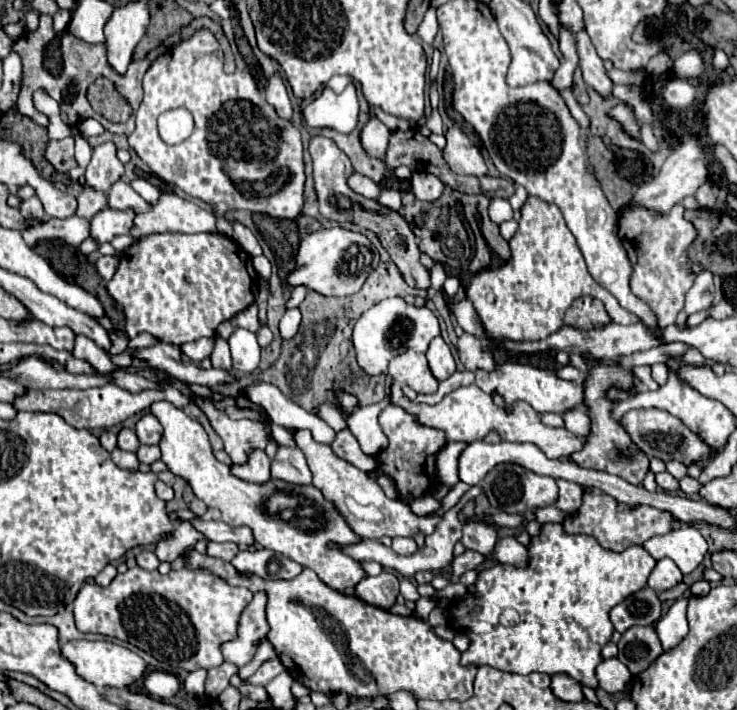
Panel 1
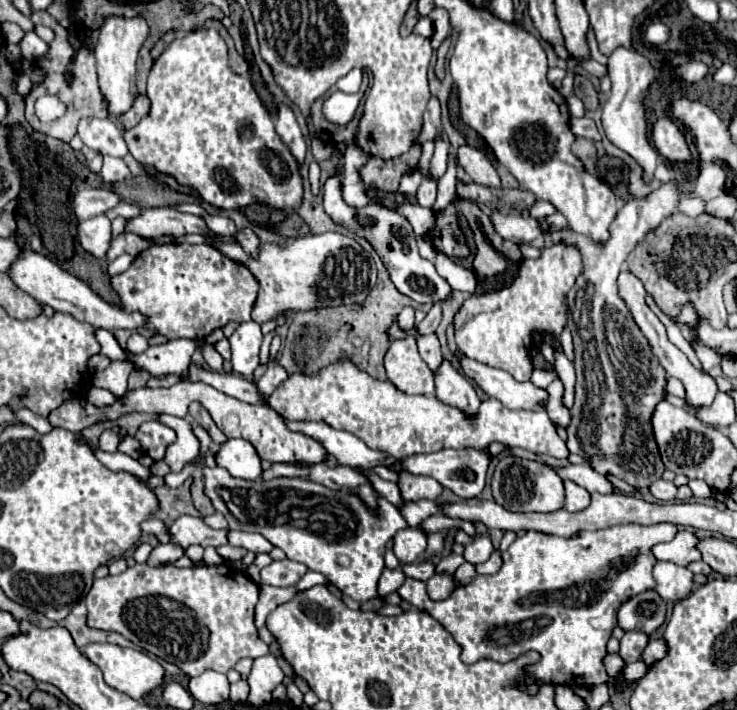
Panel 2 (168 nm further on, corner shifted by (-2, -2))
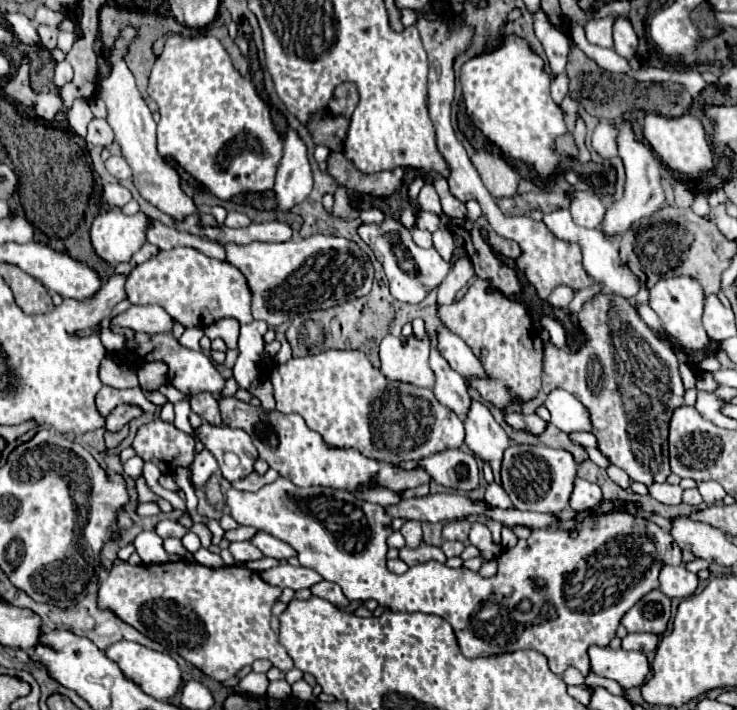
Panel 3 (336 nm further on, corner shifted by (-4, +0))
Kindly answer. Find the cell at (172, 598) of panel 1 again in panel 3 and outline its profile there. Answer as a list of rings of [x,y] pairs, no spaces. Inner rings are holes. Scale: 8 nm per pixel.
[[[188,560],[166,562],[166,564],[150,564],[150,566],[130,566],[128,562],[116,564],[110,574],[104,578],[98,592],[98,606],[112,610],[120,620],[128,622],[142,634],[152,640],[158,640],[172,652],[178,652],[186,662],[200,668],[206,676],[224,682],[236,676],[244,666],[254,660],[266,658],[282,672],[294,668],[292,658],[282,648],[278,636],[270,628],[272,606],[278,602],[282,588],[266,584],[258,572],[246,566],[222,566],[222,568],[206,568],[200,564],[192,564]]]

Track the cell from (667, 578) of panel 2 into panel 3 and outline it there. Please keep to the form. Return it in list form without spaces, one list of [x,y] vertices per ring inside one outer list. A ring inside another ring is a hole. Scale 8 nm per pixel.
[[[664,566],[660,572],[660,590],[668,598],[688,598],[698,586],[698,576],[684,566]]]

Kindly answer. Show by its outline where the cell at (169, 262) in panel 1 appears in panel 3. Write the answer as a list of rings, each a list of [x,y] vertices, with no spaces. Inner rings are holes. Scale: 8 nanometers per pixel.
[[[194,248],[160,250],[148,262],[138,264],[128,276],[126,292],[132,304],[158,304],[186,328],[206,328],[220,318],[236,318],[240,324],[252,322],[252,294],[242,272],[232,264],[208,258]]]

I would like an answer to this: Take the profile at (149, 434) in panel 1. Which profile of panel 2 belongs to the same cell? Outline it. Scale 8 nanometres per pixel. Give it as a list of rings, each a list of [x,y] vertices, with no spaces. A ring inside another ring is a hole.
[[[150,420],[138,428],[136,440],[142,444],[144,452],[150,458],[160,460],[160,458],[164,458],[166,446],[176,440],[176,432],[164,424],[160,424],[158,420]]]

